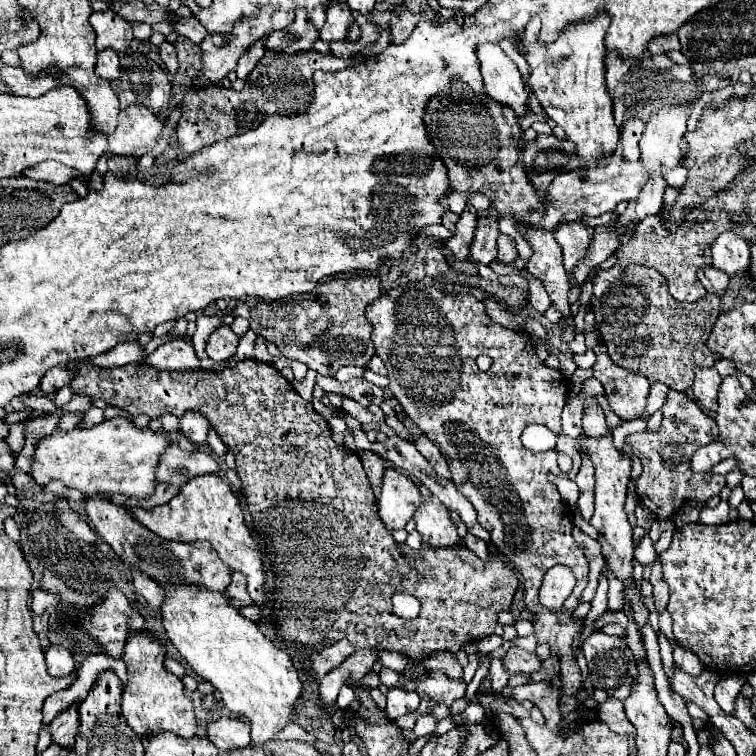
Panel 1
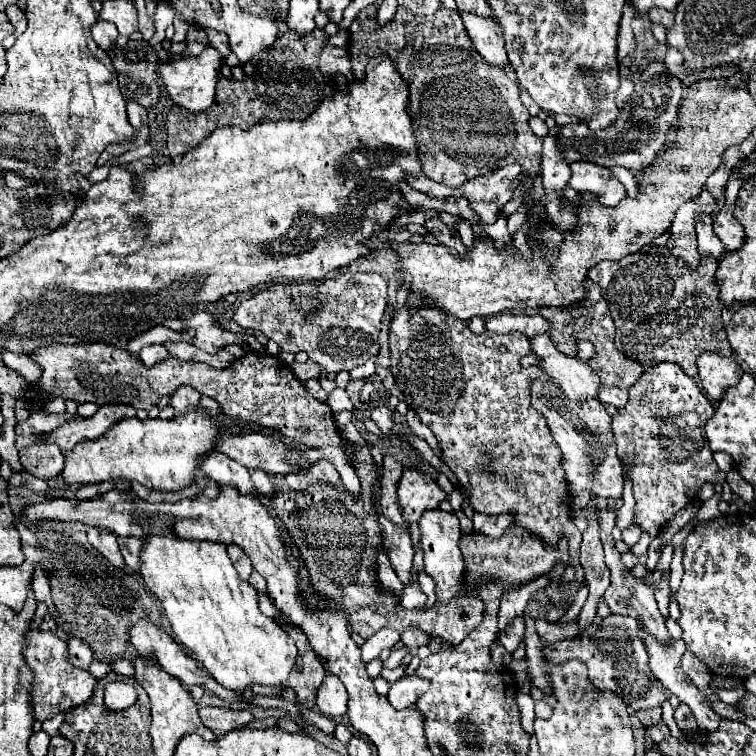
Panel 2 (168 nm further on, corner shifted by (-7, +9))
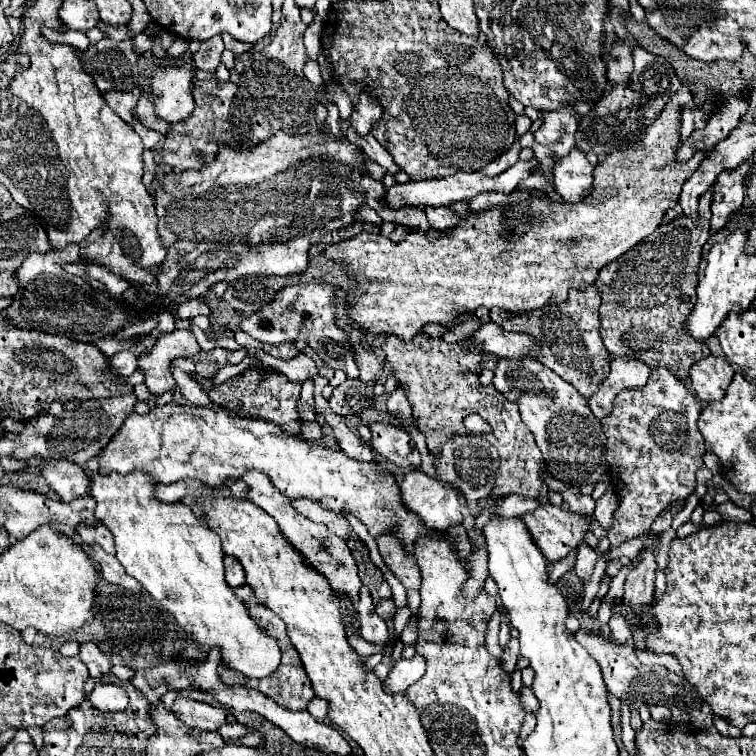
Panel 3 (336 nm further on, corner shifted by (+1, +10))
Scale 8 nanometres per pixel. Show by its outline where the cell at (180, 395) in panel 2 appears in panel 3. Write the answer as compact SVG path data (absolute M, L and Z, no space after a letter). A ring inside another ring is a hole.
M186 328L174 330L172 334L160 334L150 352L138 356L138 370L144 374L144 384L154 396L162 396L166 390L176 388L170 372L170 364L176 358L190 358L198 354L198 342Z

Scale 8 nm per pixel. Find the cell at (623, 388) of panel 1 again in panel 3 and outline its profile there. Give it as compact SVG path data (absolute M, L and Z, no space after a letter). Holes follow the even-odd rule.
M592 284L588 286L586 292L572 290L564 304L548 304L544 308L522 312L522 314L508 314L508 312L502 314L502 310L492 310L490 320L502 326L504 330L524 332L534 340L538 340L540 350L534 350L530 354L534 354L538 362L554 370L566 382L574 384L582 396L590 398L598 390L600 382L606 378L606 372L610 368L608 366L610 356L600 338L598 308L600 308L600 292Z

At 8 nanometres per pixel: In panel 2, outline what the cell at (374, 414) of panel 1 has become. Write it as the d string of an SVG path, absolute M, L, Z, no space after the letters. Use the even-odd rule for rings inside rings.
M384 405L376 407L376 409L372 409L370 417L380 427L382 435L394 435L394 431L392 431L392 427L394 427L394 413L392 413L390 407L384 407Z

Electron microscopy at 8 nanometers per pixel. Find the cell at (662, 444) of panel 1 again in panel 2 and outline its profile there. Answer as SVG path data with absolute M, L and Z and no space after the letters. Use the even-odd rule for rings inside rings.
M674 363L648 367L646 373L630 389L626 407L612 415L612 431L618 447L618 457L634 453L636 461L630 471L634 483L634 521L656 537L664 523L678 511L680 503L690 503L704 483L724 483L726 473L712 459L712 451L704 443L700 447L700 427L714 413L710 401L702 395L694 379Z

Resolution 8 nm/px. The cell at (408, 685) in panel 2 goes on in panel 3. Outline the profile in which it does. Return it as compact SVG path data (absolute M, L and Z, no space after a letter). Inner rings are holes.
M416 656L412 660L400 660L392 666L388 678L384 680L384 688L386 692L392 692L392 694L404 694L406 688L410 684L414 684L416 680L420 680L424 676L424 668L426 668L426 662L422 660L422 656Z

